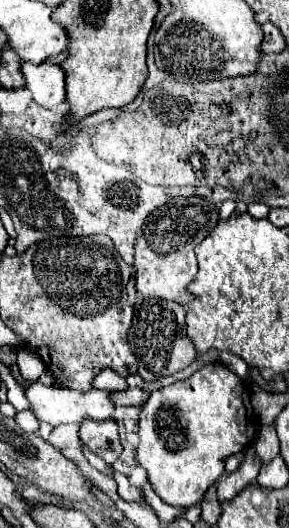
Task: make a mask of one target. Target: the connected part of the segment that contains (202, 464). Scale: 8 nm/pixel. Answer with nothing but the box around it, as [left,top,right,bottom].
[137,364,257,506]

